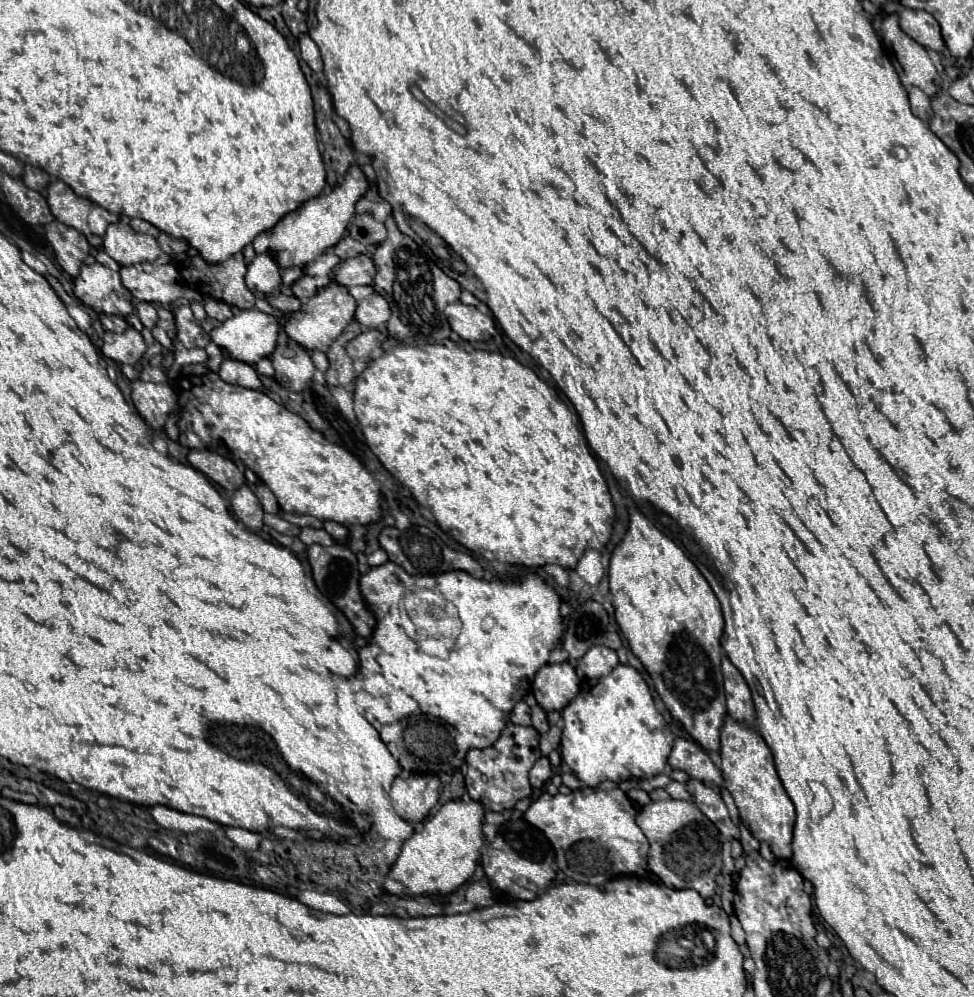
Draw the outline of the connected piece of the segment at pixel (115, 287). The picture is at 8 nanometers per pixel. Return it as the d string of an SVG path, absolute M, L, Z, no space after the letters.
M98 262L82 268L74 284L74 296L98 314L104 312L122 318L134 312L132 294L122 286L120 272Z

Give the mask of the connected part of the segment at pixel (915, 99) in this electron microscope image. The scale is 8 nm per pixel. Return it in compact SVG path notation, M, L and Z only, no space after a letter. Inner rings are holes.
M908 88L908 102L914 116L918 116L922 122L930 122L930 116L934 116L930 108L930 100L920 88Z

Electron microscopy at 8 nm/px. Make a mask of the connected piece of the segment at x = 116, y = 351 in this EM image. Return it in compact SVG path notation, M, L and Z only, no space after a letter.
M126 328L126 332L112 336L110 342L102 346L102 354L118 364L136 364L146 352L146 342L136 328Z

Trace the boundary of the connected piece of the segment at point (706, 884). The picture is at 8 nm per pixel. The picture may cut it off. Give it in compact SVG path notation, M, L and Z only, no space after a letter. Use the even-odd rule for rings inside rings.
M674 798L650 802L636 822L650 842L648 866L664 886L676 890L690 888L702 898L714 894L716 878L722 872L722 834L712 822L708 824L708 818L696 806Z

